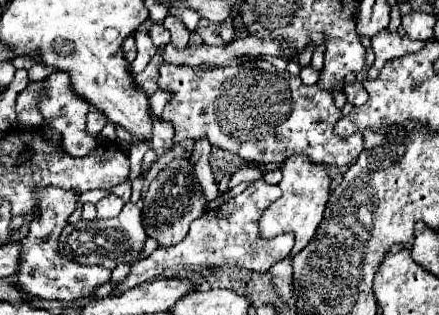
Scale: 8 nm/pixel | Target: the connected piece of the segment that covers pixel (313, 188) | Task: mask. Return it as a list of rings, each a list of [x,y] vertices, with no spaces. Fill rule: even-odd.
[[[291,156],[289,160],[285,160],[281,164],[281,182],[279,188],[283,190],[283,196],[273,202],[261,216],[259,228],[261,228],[261,236],[269,238],[269,236],[277,236],[281,232],[293,232],[295,234],[295,246],[291,256],[295,256],[297,252],[301,252],[305,248],[305,244],[309,244],[309,240],[313,238],[327,200],[329,200],[329,186],[331,186],[331,178],[327,172],[327,166],[319,166],[313,164],[311,160],[307,160],[307,156]]]

